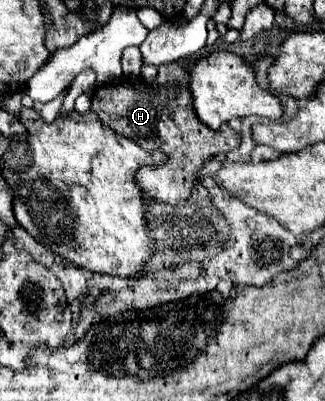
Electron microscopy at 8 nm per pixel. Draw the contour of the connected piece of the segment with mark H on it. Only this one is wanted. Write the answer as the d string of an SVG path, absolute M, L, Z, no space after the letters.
M181 64L161 66L157 78L149 84L135 78L127 84L101 86L91 98L91 110L99 116L101 124L117 134L123 134L125 138L135 140L143 150L161 150L167 154L167 162L163 166L137 172L137 182L153 200L171 206L187 204L193 198L193 190L201 182L197 180L197 172L203 168L203 162L241 144L241 134L235 130L215 132L195 116L193 96L189 90L189 72Z

